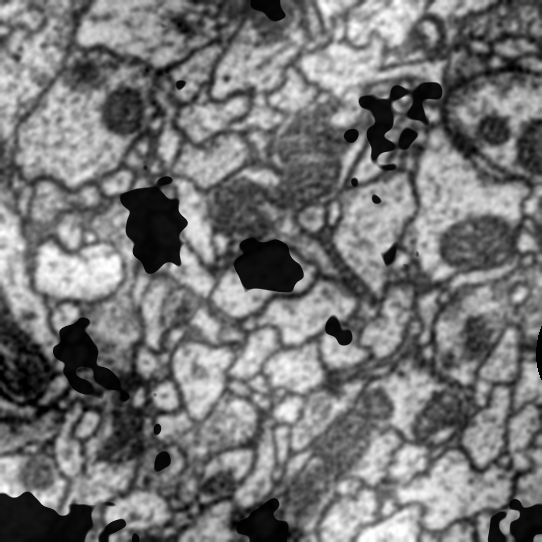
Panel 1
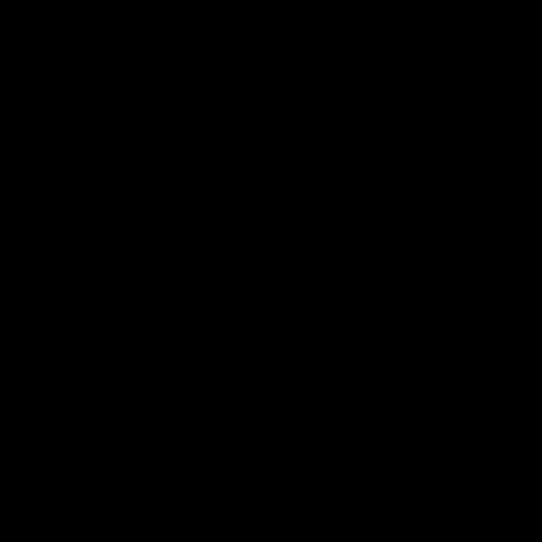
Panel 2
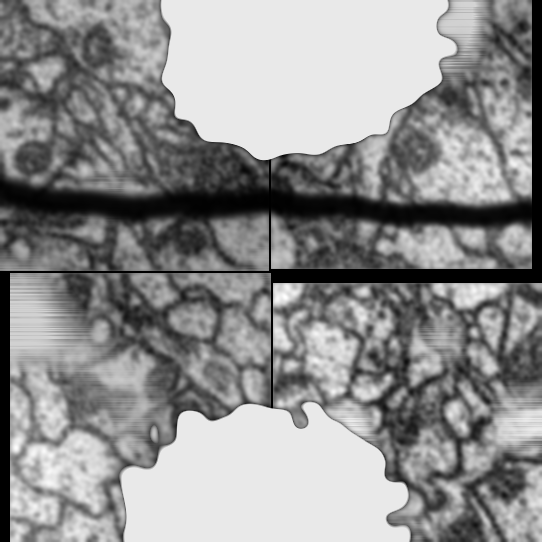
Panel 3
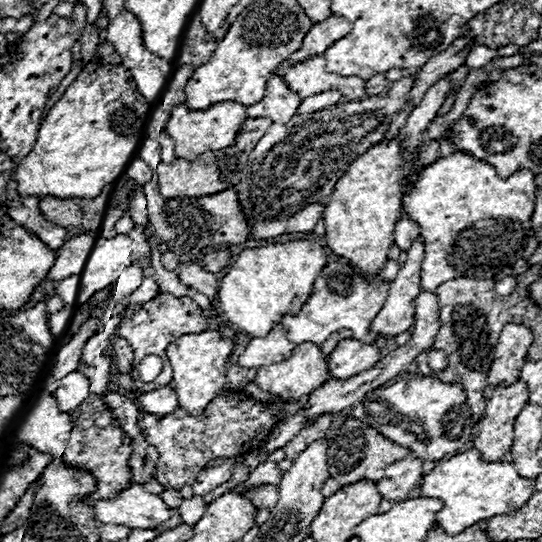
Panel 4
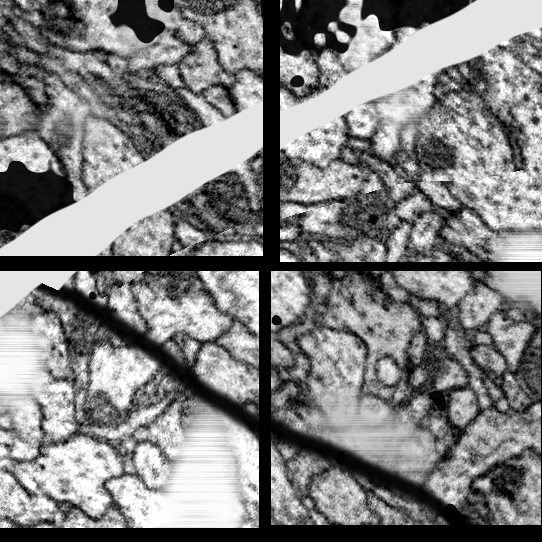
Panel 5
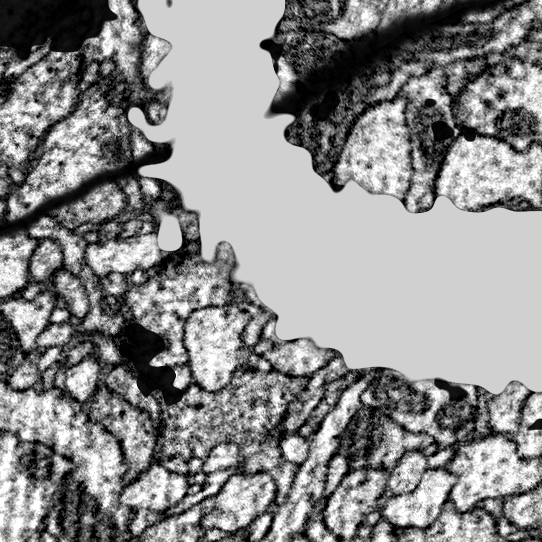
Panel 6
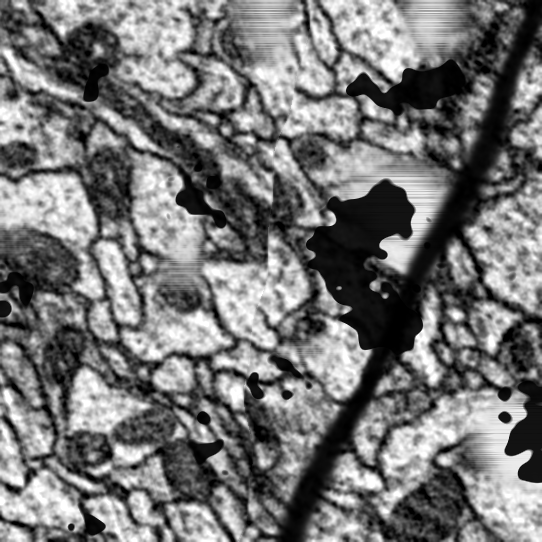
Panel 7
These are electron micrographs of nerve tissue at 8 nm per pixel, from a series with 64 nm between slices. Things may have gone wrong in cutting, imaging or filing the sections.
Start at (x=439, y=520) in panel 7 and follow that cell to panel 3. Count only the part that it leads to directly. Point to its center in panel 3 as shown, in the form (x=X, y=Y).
(x=454, y=529)

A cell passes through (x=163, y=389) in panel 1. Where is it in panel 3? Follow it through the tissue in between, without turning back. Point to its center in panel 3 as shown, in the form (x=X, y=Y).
(x=367, y=389)

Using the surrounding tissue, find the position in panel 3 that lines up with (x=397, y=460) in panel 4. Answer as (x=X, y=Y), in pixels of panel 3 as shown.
(x=142, y=440)

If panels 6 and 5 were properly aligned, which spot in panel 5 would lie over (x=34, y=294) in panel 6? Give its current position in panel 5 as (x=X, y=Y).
(x=512, y=319)

